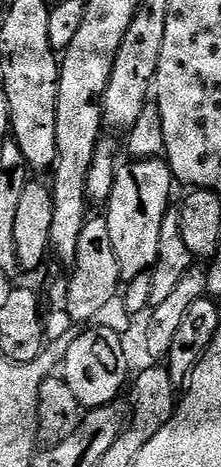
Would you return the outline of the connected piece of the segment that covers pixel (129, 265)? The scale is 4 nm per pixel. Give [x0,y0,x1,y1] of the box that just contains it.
[104,160,176,283]

